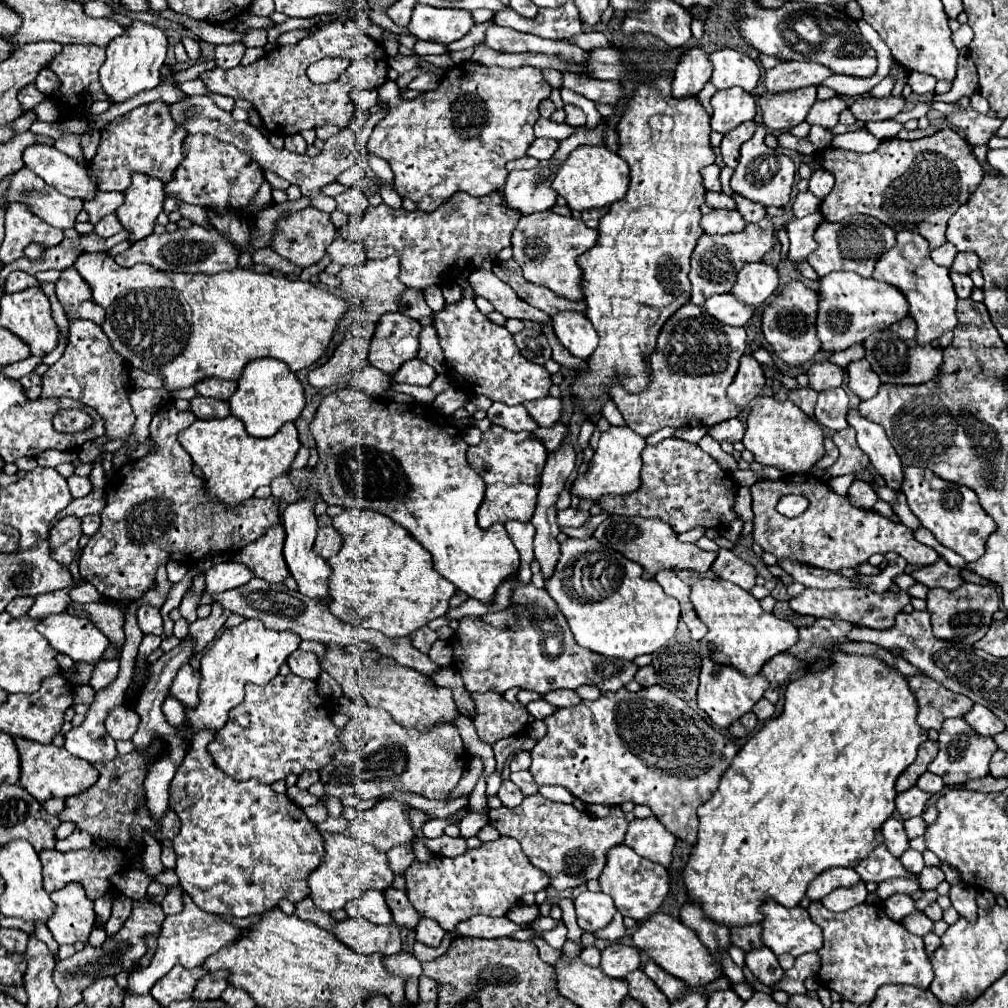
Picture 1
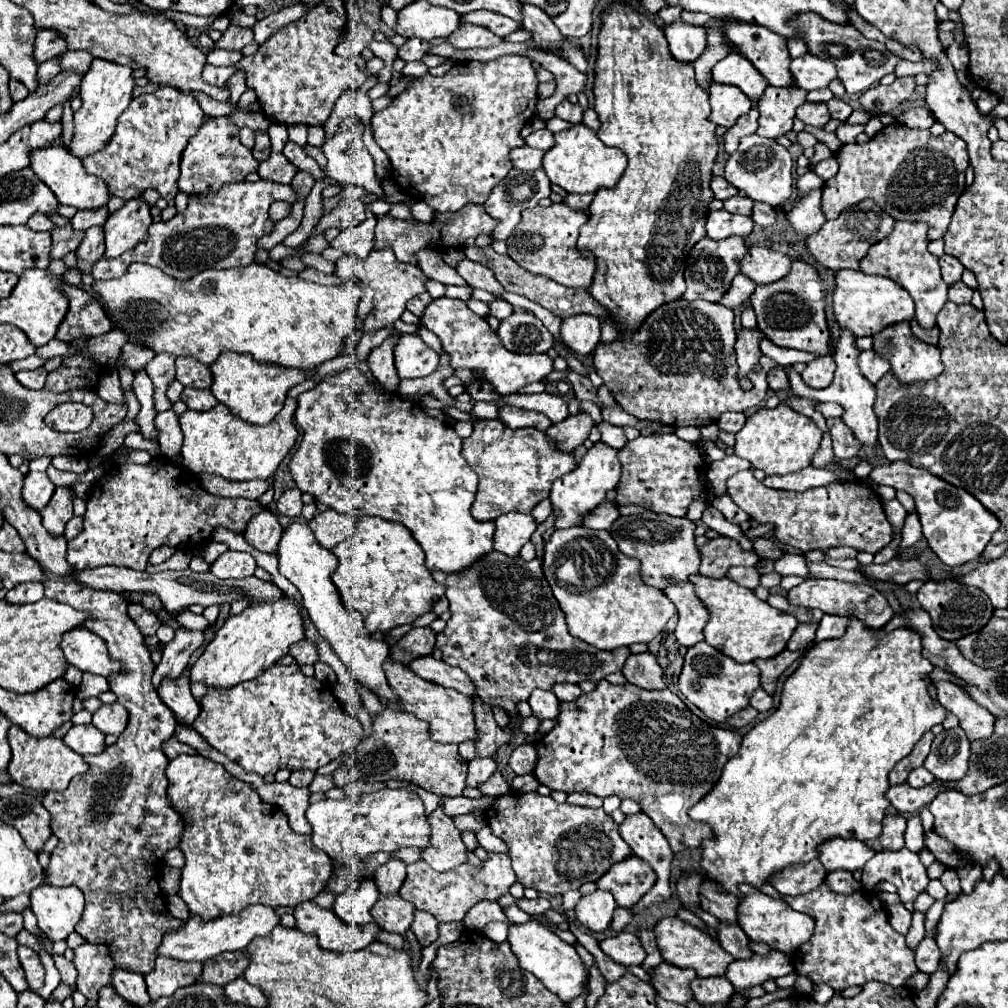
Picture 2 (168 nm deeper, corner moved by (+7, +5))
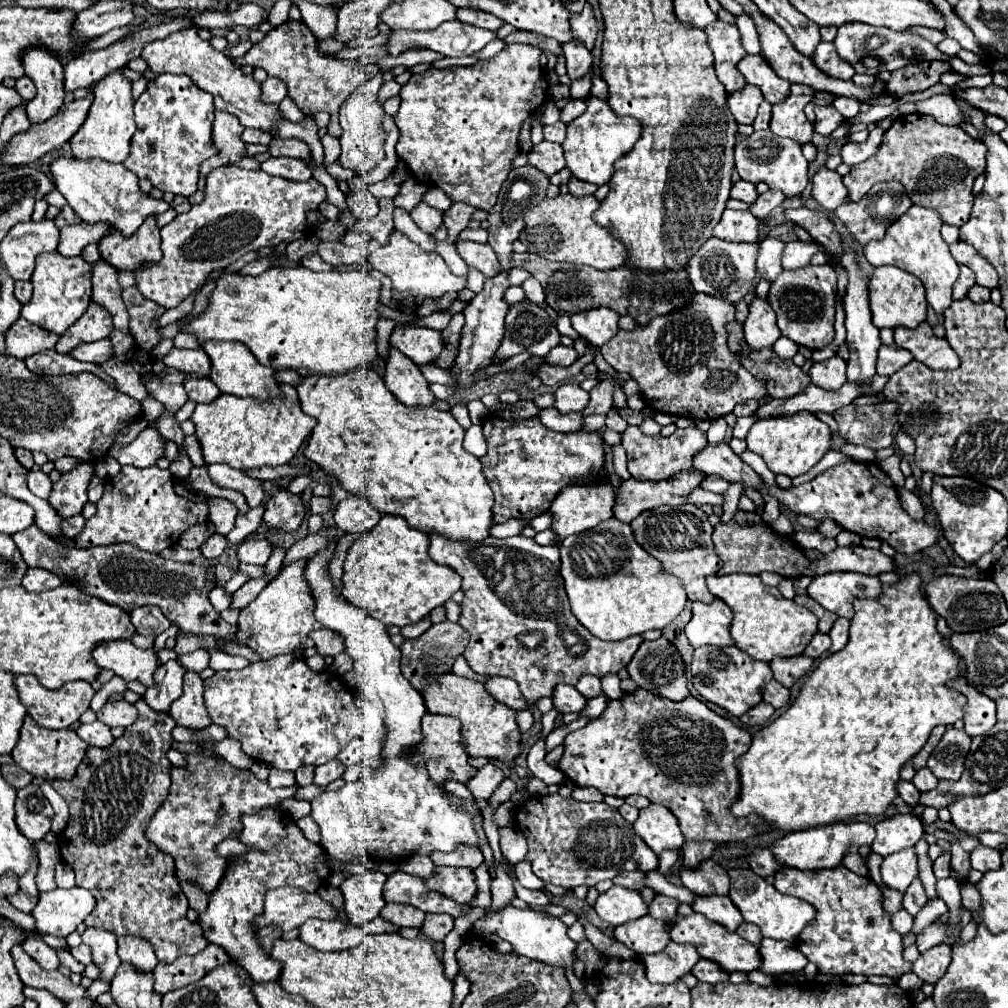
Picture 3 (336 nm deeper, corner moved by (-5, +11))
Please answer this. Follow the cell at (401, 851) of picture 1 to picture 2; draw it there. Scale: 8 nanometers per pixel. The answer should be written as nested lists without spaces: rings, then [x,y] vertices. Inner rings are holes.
[[[390,859],[376,871],[374,881],[378,885],[380,895],[394,895],[404,883],[404,877],[406,877],[406,863],[402,863],[400,859]]]

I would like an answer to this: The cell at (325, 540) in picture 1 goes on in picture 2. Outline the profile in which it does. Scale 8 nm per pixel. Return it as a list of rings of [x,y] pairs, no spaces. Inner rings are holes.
[[[326,509],[316,517],[312,517],[308,525],[314,531],[318,543],[326,549],[332,549],[334,545],[338,545],[340,541],[344,541],[356,531],[356,521],[358,519],[354,515],[344,515],[344,513]]]

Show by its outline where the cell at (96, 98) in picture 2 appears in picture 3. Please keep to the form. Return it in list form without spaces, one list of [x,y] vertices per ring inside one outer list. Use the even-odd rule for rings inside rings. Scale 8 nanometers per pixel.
[[[124,69],[112,71],[100,83],[94,85],[94,89],[92,89],[94,101],[90,105],[88,119],[78,129],[78,133],[70,139],[72,155],[76,159],[98,157],[98,159],[104,159],[104,161],[122,163],[128,157],[130,139],[132,139],[132,135],[136,131],[136,123],[134,123],[134,113],[132,113],[132,107],[134,107],[132,81],[122,71]]]

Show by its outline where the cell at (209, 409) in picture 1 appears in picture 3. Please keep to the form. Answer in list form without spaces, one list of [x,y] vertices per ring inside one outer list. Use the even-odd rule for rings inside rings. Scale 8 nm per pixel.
[[[192,377],[184,381],[184,387],[188,391],[188,397],[196,403],[212,403],[220,395],[220,389],[204,377]]]

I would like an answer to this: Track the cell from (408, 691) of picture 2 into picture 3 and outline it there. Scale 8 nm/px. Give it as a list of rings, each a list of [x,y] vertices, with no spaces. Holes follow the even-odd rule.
[[[456,673],[426,675],[424,689],[420,691],[430,713],[452,715],[462,723],[462,745],[470,757],[490,757],[510,761],[520,753],[520,731],[516,725],[516,711],[496,703],[478,681],[460,677]]]

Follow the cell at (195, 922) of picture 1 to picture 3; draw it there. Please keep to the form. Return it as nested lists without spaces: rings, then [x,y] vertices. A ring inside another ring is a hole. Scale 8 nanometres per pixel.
[[[282,887],[266,893],[264,911],[256,915],[256,927],[262,929],[266,925],[276,925],[282,931],[290,931],[310,917],[332,919],[336,917],[336,911],[316,893],[304,895],[304,891],[296,891],[296,887]]]

